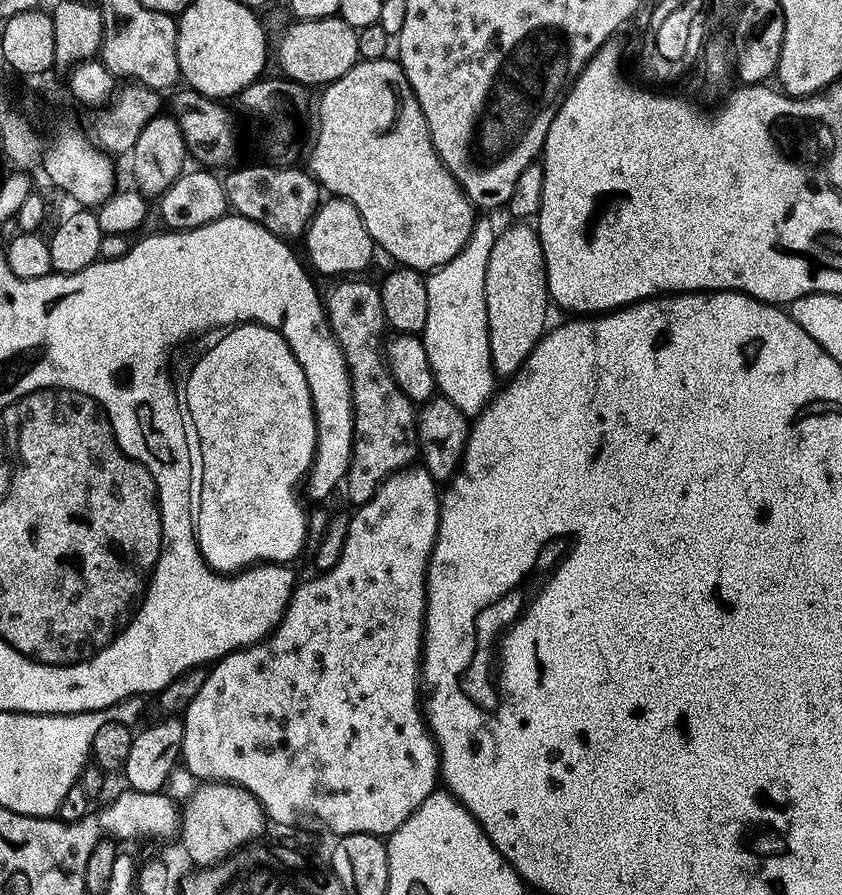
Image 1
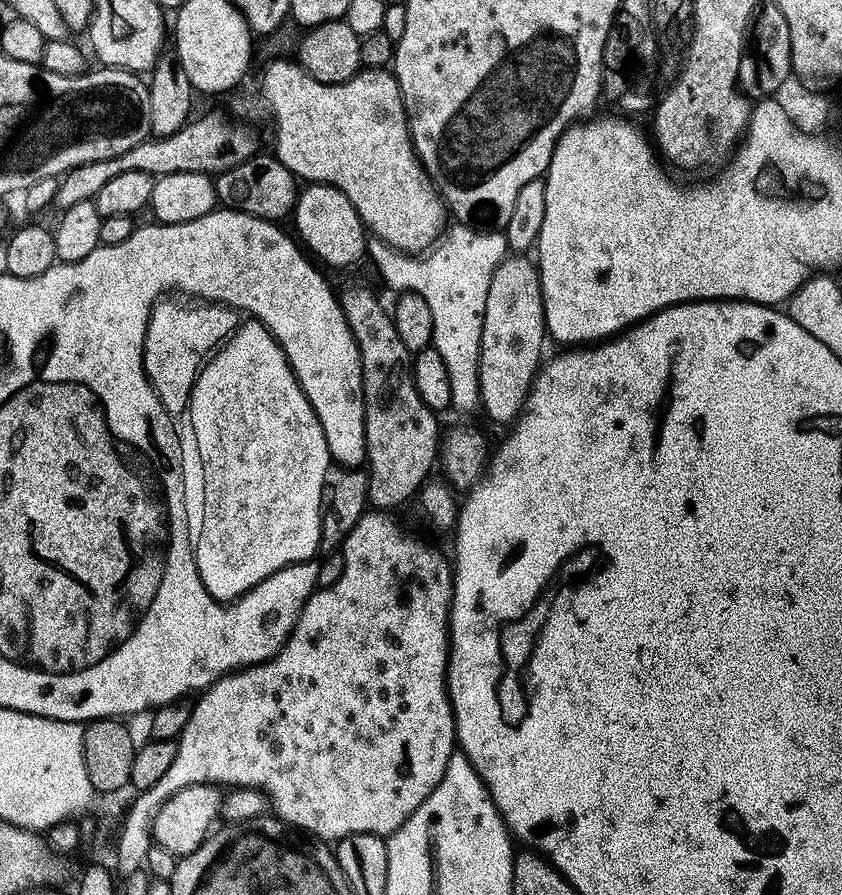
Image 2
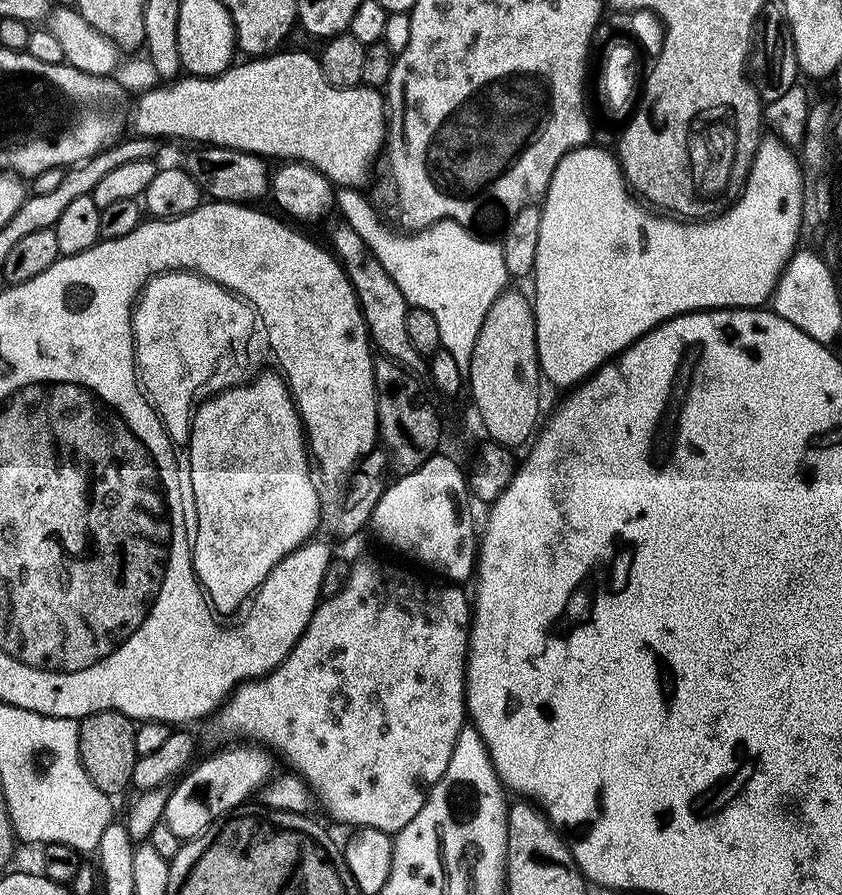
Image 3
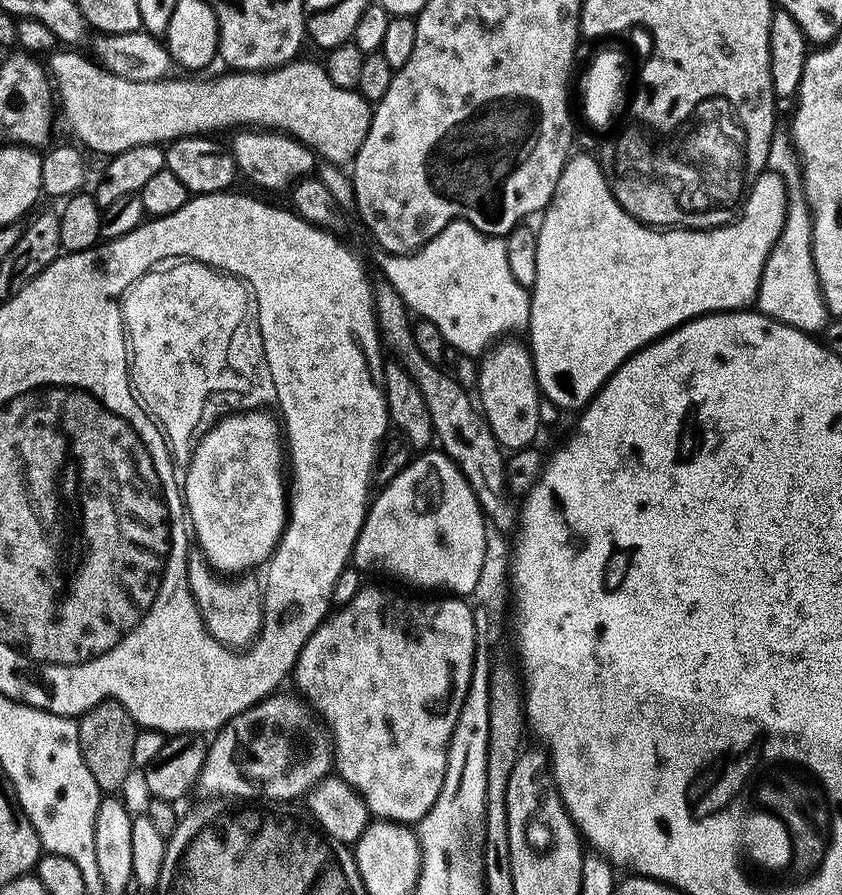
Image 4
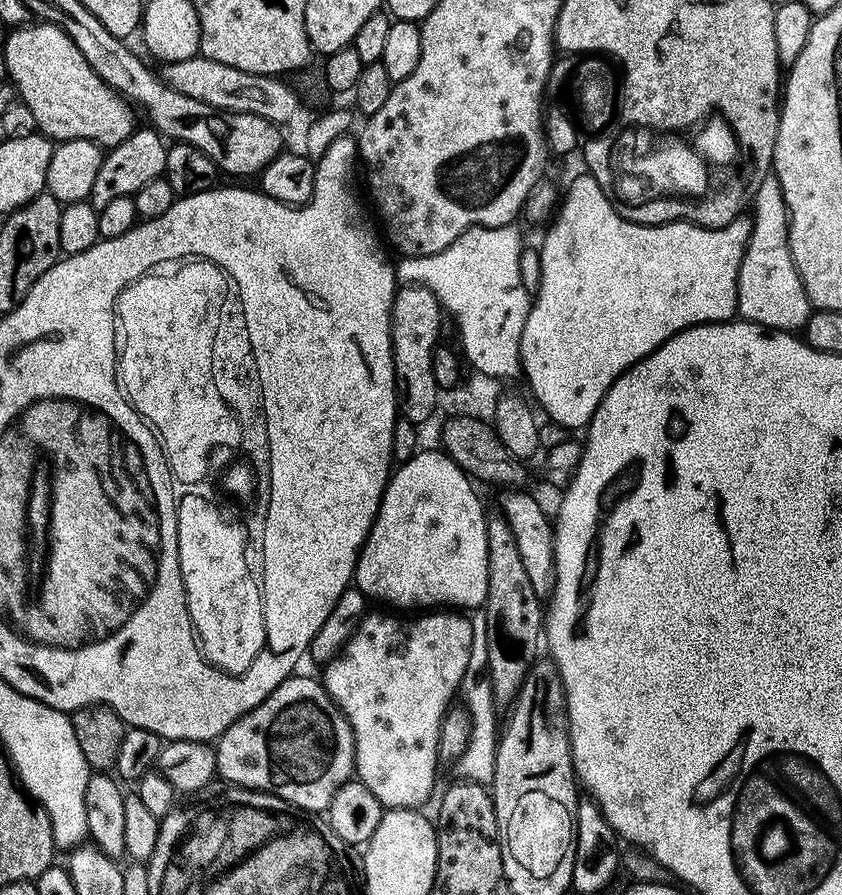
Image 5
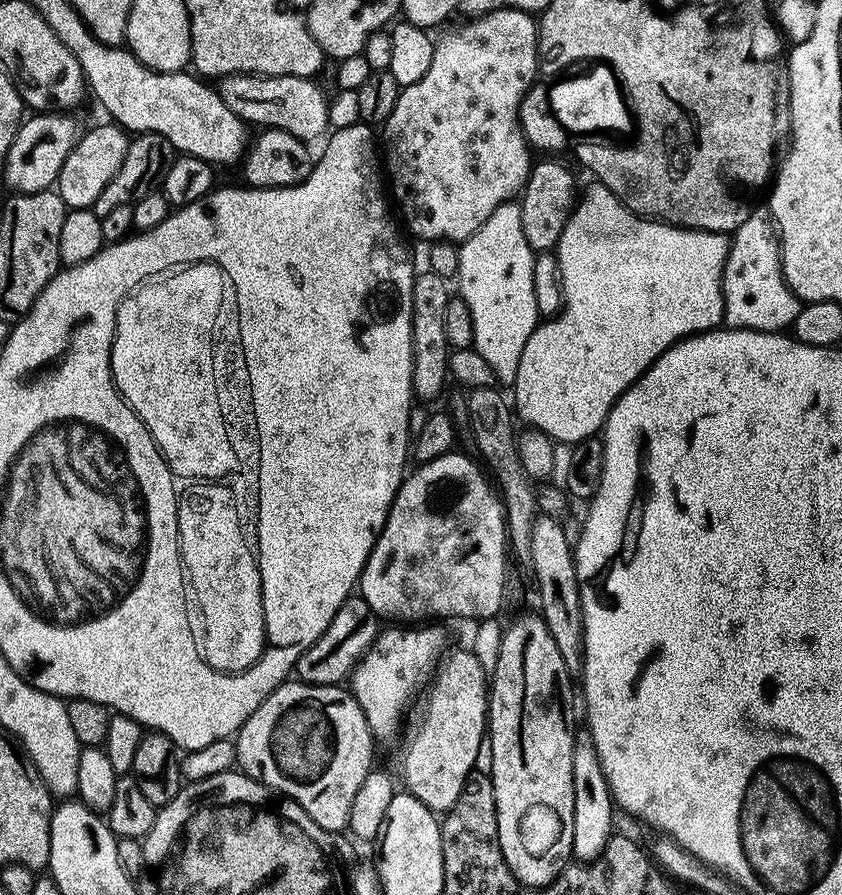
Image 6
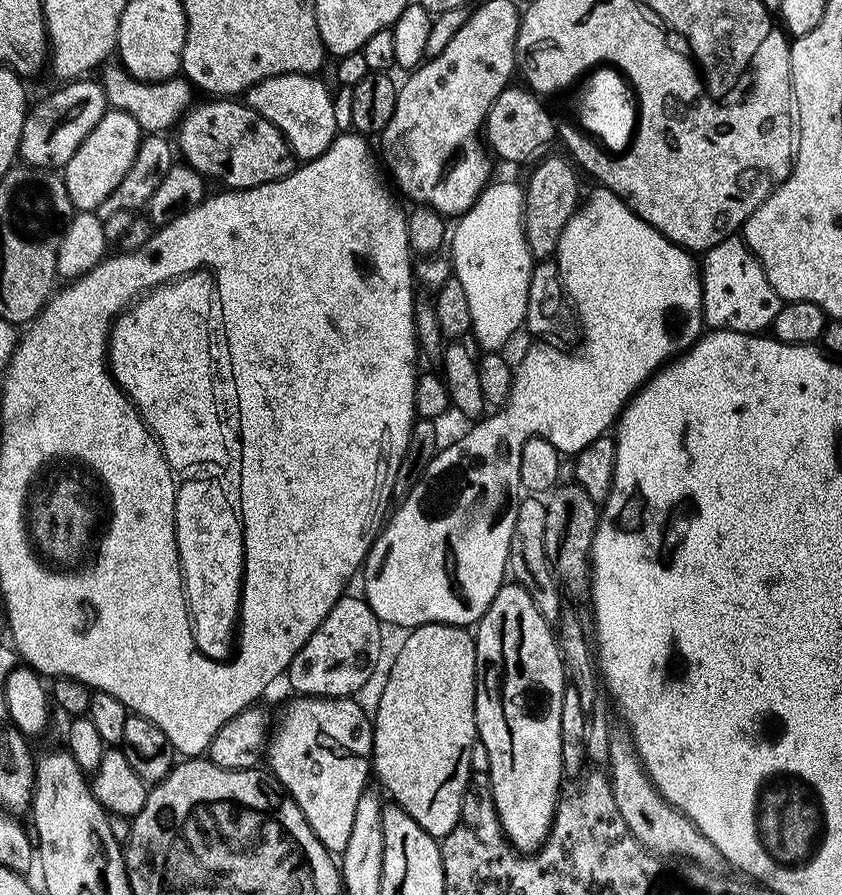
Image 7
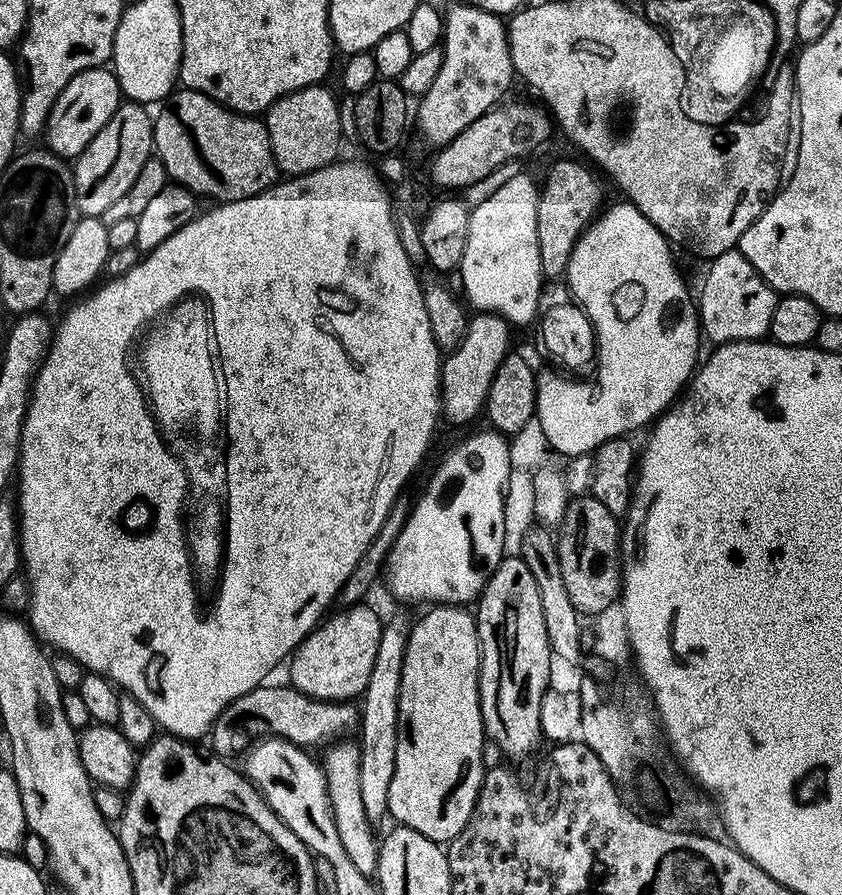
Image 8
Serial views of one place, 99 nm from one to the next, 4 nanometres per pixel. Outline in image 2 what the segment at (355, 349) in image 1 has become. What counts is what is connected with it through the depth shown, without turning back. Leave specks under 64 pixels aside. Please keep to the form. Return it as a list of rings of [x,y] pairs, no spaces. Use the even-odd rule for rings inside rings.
[[[348,288],[339,293],[342,314],[354,334],[358,354],[362,362],[364,379],[364,455],[369,478],[368,504],[376,510],[396,510],[403,500],[417,495],[433,475],[432,467],[438,464],[438,449],[442,443],[442,427],[437,413],[422,402],[418,386],[414,382],[412,365],[414,353],[406,350],[402,337],[392,321],[391,311],[380,305],[380,300],[368,288]]]

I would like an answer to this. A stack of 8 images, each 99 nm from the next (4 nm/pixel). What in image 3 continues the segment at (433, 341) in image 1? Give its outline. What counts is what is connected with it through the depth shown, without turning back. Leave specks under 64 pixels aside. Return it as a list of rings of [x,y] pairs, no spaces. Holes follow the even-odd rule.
[[[340,186],[335,189],[334,208],[337,213],[340,211],[339,219],[348,224],[350,230],[354,230],[358,238],[362,238],[362,242],[366,242],[370,254],[374,254],[374,258],[378,258],[378,262],[382,264],[382,270],[386,270],[386,274],[394,278],[394,286],[402,290],[408,305],[430,310],[438,326],[441,348],[450,350],[454,362],[467,370],[470,366],[470,354],[474,354],[474,342],[478,342],[478,330],[482,330],[482,322],[486,322],[490,306],[494,306],[500,293],[509,287],[510,277],[499,243],[495,239],[488,240],[492,238],[485,238],[473,229],[463,228],[461,224],[450,219],[440,220],[429,228],[421,228],[411,234],[403,234],[398,230],[391,232],[386,225],[380,224],[375,210],[360,191],[359,187]]]

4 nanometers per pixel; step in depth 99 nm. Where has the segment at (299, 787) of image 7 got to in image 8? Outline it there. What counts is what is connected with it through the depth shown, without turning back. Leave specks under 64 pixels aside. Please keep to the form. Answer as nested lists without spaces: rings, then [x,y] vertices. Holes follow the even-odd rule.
[[[336,742],[331,745],[332,748],[325,754],[322,759],[322,767],[328,779],[328,803],[332,807],[332,818],[336,823],[338,830],[338,838],[342,840],[342,846],[346,846],[346,854],[350,854],[350,862],[354,862],[354,866],[358,866],[358,870],[362,870],[362,874],[369,878],[376,875],[376,863],[380,857],[378,851],[377,837],[372,837],[370,823],[363,812],[362,792],[359,790],[359,743],[344,744],[348,742]]]

